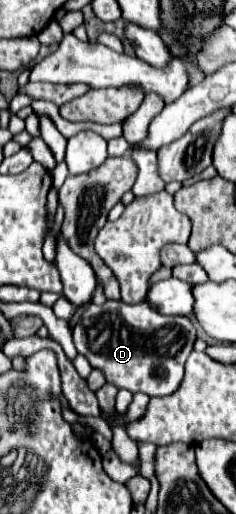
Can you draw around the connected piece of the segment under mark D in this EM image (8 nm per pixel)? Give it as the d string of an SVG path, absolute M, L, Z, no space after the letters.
M106 300L104 304L88 304L84 314L74 326L74 344L80 354L88 358L92 368L100 368L106 380L116 388L130 392L144 392L148 396L166 396L176 390L184 376L184 362L192 352L196 340L196 328L188 316L164 316L144 300L144 304L124 304L122 300Z

